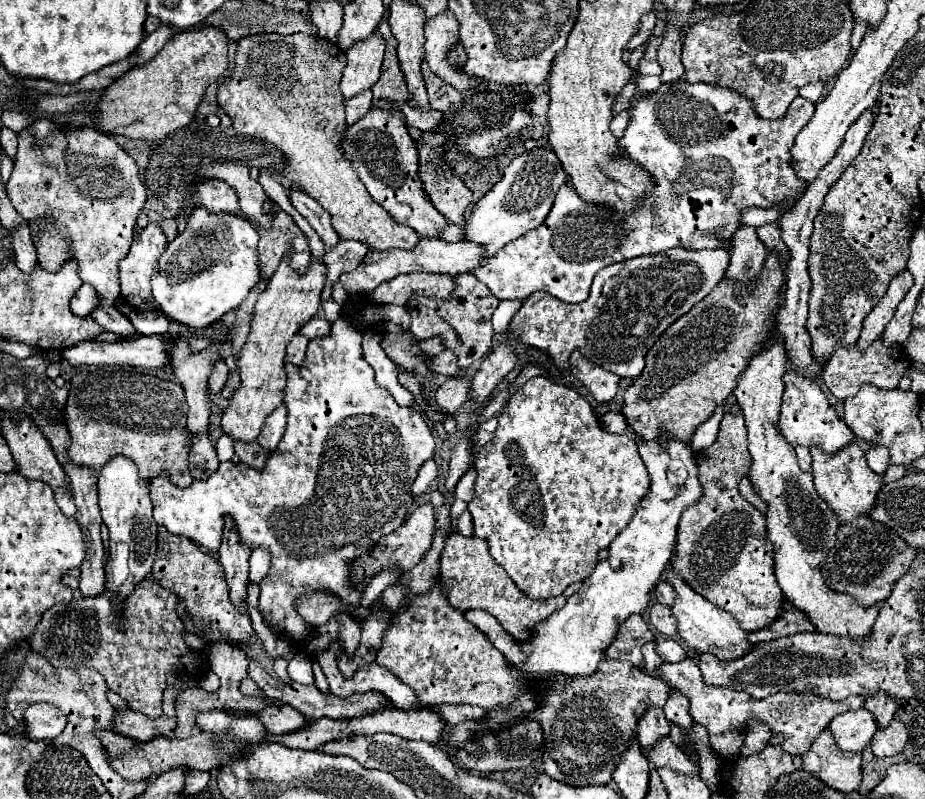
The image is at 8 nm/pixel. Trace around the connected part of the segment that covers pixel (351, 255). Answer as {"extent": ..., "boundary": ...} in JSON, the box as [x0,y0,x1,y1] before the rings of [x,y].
{"extent":[321,240,369,302],"boundary":[[[349,240],[349,242],[339,242],[337,248],[329,250],[325,256],[323,256],[323,262],[327,264],[327,284],[321,292],[321,302],[329,300],[329,292],[331,292],[331,286],[333,282],[343,274],[343,272],[349,272],[353,268],[359,266],[359,262],[363,260],[363,256],[369,252],[369,248],[361,242],[355,242],[355,240]]]}

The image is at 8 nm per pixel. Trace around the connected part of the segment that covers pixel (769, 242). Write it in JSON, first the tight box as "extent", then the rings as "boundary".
{"extent":[757,224,789,262],"boundary":[[[763,224],[761,228],[757,228],[757,236],[761,238],[761,242],[771,248],[771,250],[777,250],[781,254],[781,258],[787,262],[789,260],[789,250],[785,248],[783,240],[781,240],[781,228],[777,224]]]}

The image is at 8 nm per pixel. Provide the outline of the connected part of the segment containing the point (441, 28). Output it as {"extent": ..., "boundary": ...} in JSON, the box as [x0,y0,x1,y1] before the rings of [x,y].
{"extent":[425,10,471,90],"boundary":[[[449,10],[427,20],[425,40],[425,60],[429,68],[453,88],[467,90],[471,86],[471,78],[465,76],[463,68],[451,66],[445,60],[445,52],[459,40],[459,24]]]}

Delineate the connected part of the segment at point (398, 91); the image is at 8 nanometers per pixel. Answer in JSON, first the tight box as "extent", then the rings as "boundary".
{"extent":[371,20,409,102],"boundary":[[[387,20],[379,22],[377,32],[385,38],[387,50],[385,50],[385,60],[383,60],[383,68],[381,68],[381,78],[375,82],[371,92],[377,100],[383,98],[383,100],[393,100],[393,102],[407,102],[409,92],[407,92],[407,86],[405,86],[403,72],[399,70],[397,40],[391,36],[391,28],[389,28]]]}

